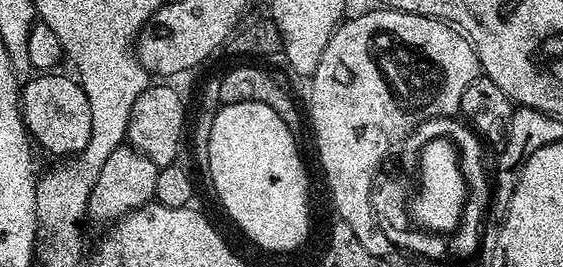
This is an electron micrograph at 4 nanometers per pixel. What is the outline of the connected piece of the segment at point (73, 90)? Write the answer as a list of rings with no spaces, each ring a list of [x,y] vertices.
[[[61,72],[40,73],[32,77],[22,85],[20,111],[28,135],[59,158],[78,155],[87,148],[92,136],[92,110],[87,93],[76,79],[69,79]]]

